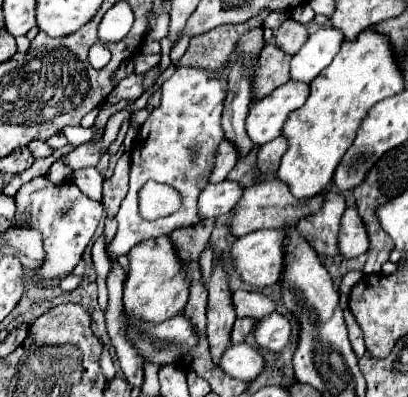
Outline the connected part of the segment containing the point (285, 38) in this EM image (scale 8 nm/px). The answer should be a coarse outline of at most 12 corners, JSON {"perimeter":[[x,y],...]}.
{"perimeter":[[289,18],[277,28],[277,46],[295,54],[309,34],[301,22]]}

